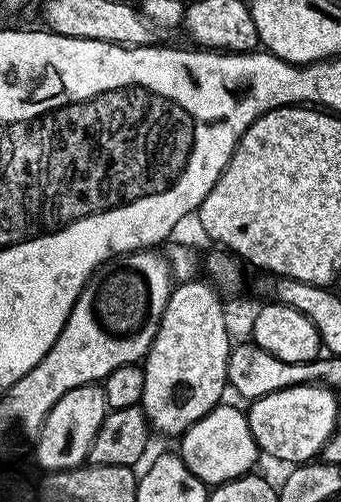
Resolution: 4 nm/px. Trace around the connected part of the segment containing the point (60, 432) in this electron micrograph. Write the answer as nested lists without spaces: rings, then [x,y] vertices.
[[[91,384],[72,388],[56,400],[56,404],[48,412],[44,424],[38,430],[38,437],[32,443],[32,454],[38,466],[45,472],[65,472],[79,469],[89,459],[92,440],[96,440],[96,432],[100,432],[100,424],[104,424],[108,407],[101,385]]]

